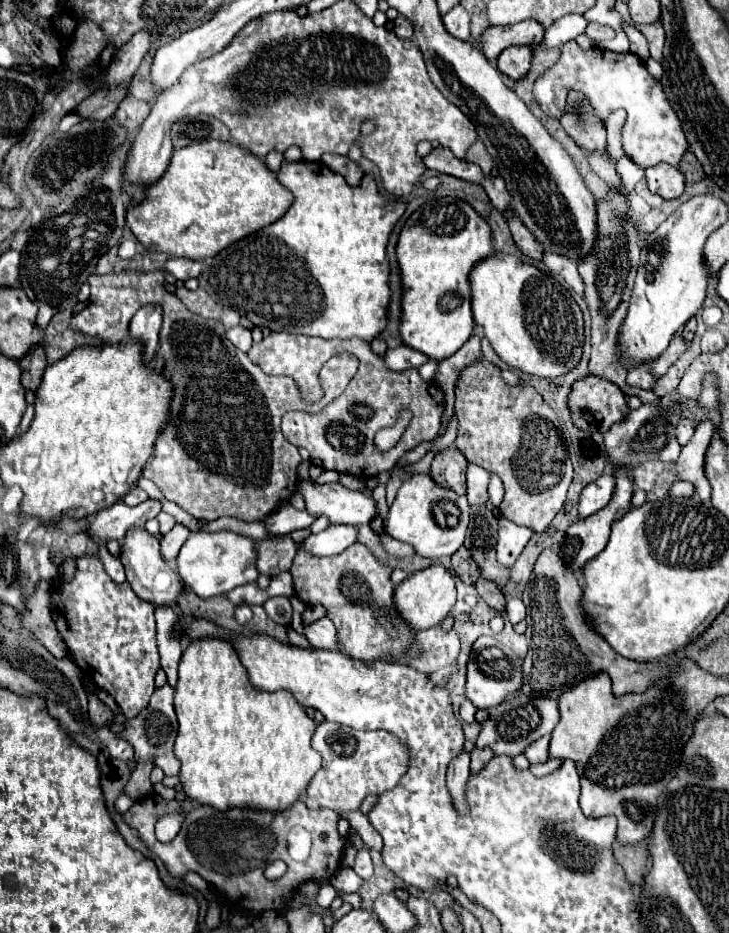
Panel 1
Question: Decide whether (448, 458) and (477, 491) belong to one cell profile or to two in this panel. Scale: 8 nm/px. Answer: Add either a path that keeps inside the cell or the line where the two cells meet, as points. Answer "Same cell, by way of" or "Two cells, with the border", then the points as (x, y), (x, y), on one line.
Two cells, with the border (466, 495), (466, 474), (468, 471), (469, 462)

